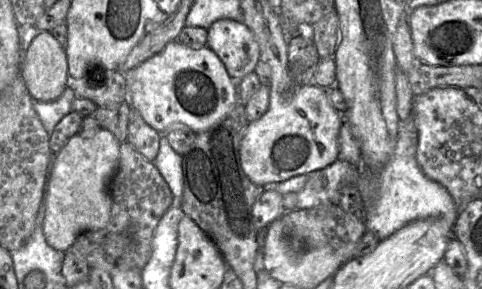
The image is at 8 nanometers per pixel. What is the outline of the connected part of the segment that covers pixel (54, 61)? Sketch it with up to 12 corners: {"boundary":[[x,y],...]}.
{"boundary":[[40,31],[22,55],[33,99],[68,86],[65,48]]}

